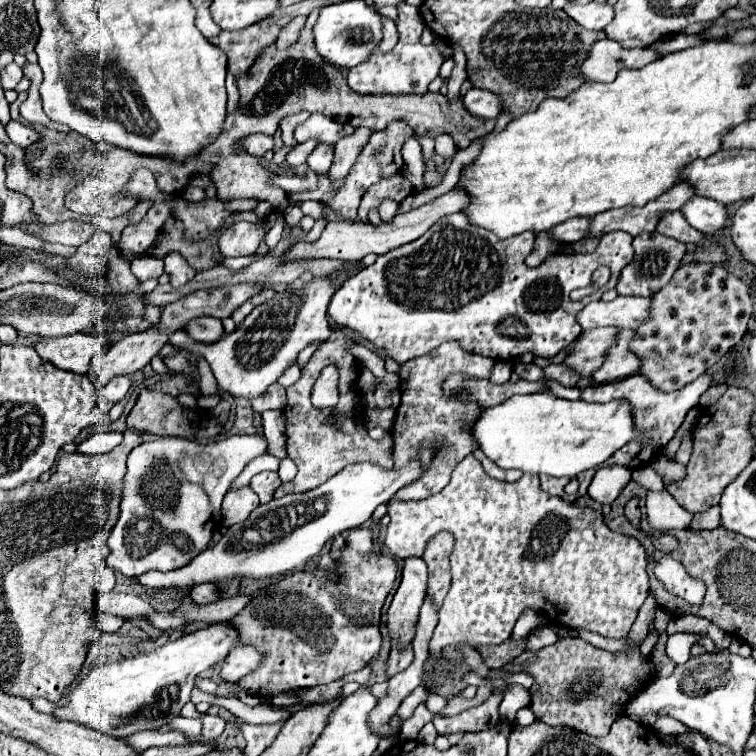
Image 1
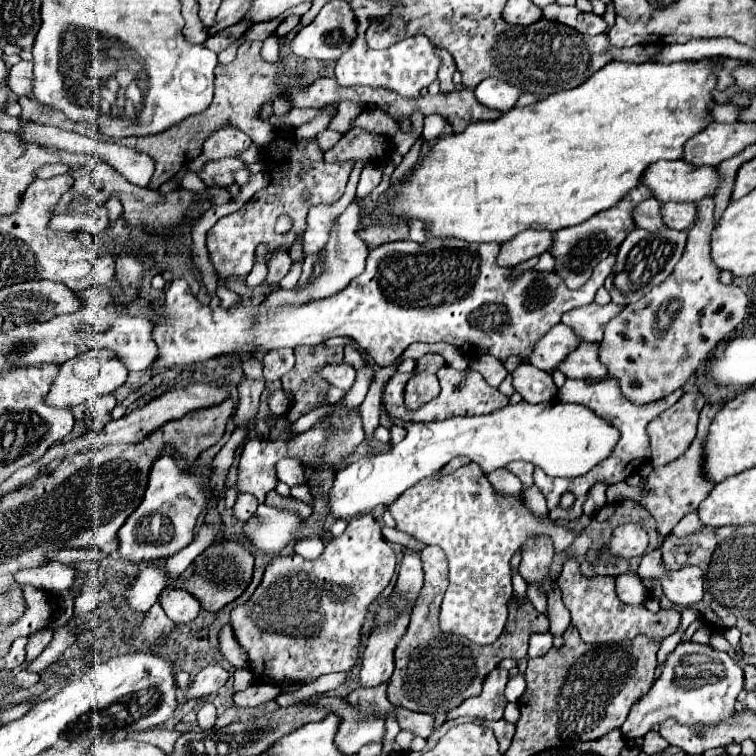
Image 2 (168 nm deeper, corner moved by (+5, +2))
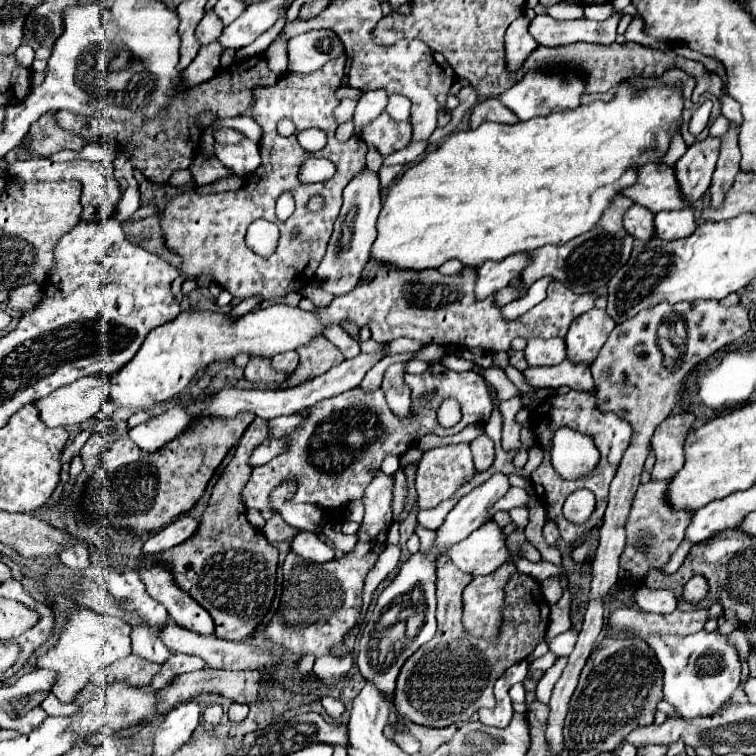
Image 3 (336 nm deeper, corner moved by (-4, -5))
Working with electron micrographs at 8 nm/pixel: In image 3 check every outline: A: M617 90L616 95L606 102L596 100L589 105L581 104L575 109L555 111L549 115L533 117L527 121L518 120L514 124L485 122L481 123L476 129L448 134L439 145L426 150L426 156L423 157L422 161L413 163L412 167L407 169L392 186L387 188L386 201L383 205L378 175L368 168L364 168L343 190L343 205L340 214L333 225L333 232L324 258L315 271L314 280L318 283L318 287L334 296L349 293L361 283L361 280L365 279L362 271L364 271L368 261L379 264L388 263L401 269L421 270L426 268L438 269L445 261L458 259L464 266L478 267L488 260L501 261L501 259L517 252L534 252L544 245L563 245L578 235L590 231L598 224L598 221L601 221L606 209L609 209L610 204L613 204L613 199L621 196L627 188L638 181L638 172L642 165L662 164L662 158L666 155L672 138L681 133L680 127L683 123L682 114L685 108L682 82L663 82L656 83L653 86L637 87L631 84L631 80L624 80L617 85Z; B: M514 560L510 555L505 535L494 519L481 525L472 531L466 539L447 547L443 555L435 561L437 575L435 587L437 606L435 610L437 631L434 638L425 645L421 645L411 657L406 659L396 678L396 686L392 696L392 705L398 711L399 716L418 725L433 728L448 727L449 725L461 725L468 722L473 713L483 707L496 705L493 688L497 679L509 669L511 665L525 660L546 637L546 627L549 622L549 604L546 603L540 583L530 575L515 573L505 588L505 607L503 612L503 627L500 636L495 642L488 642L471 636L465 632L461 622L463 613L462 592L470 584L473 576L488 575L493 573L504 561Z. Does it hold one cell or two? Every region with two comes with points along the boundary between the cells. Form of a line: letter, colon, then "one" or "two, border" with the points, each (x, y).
A: two, border (383, 205), (376, 219), (376, 235), (370, 249), (372, 260)
B: two, border (443, 555), (447, 556), (459, 568), (472, 576)

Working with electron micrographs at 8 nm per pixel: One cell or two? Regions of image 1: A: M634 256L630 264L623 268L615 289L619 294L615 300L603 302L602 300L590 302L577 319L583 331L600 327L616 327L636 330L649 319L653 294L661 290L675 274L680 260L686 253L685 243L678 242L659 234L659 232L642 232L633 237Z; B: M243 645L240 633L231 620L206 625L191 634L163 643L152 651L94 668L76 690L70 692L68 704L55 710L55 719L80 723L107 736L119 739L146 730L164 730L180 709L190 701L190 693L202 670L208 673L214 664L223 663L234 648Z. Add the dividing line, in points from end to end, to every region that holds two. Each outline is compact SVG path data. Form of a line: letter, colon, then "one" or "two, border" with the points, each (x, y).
A: two, border (618, 295), (644, 295), (650, 297)
B: one

